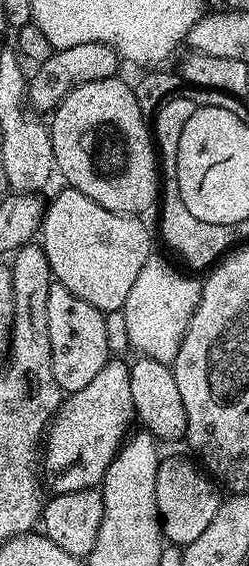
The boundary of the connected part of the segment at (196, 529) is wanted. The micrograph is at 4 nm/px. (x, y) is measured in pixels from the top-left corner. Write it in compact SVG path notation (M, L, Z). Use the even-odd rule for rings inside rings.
M165 456L160 462L156 476L156 502L164 526L164 535L177 547L194 543L194 539L198 539L198 535L206 531L207 525L214 520L214 515L218 515L222 500L217 482L203 468L189 461L183 461L180 457Z

